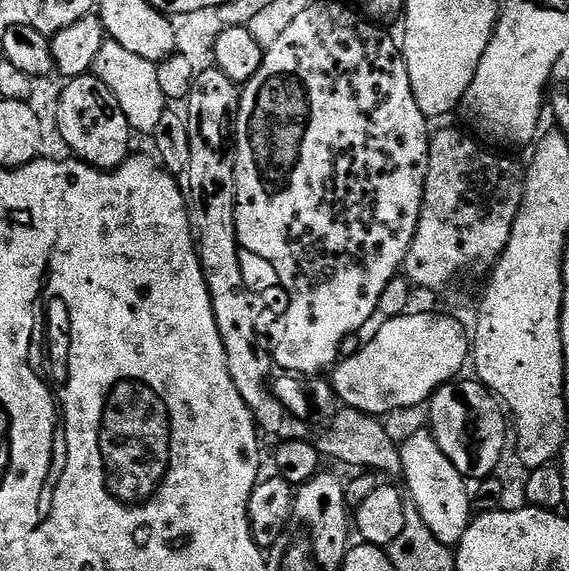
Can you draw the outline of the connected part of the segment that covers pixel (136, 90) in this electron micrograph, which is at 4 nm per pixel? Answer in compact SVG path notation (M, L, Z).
M109 39L103 43L96 55L93 76L100 78L108 87L108 91L116 95L116 103L120 103L120 111L124 111L135 134L153 134L154 128L160 123L160 117L168 110L168 100L160 91L157 69L155 62L140 59L140 55L132 55L132 51L120 47L120 43Z

